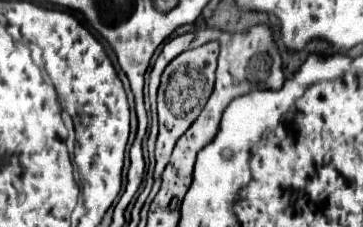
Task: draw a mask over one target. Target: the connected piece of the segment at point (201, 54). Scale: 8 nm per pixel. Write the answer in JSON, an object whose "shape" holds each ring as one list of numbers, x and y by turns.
{"shape":[[210,41,196,49,184,51,178,57,174,57,162,73,162,81,158,87,158,127,160,131,158,131,158,141,155,147,154,181,160,181,160,175,170,161,170,153,176,145,176,139,180,139,180,135,194,123,194,119,200,115,202,107,206,105,214,89,214,71,216,71,218,51,220,51,218,41]]}

